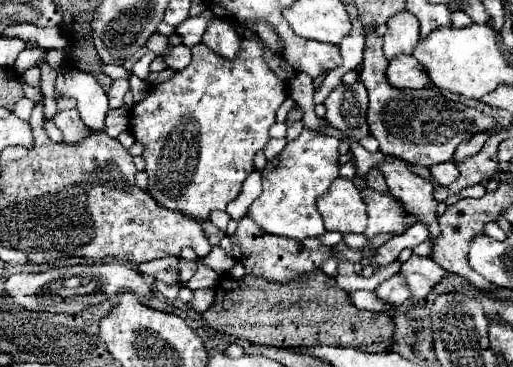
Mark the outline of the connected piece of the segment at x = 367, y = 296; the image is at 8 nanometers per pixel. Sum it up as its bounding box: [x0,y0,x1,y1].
[350,290,384,312]

